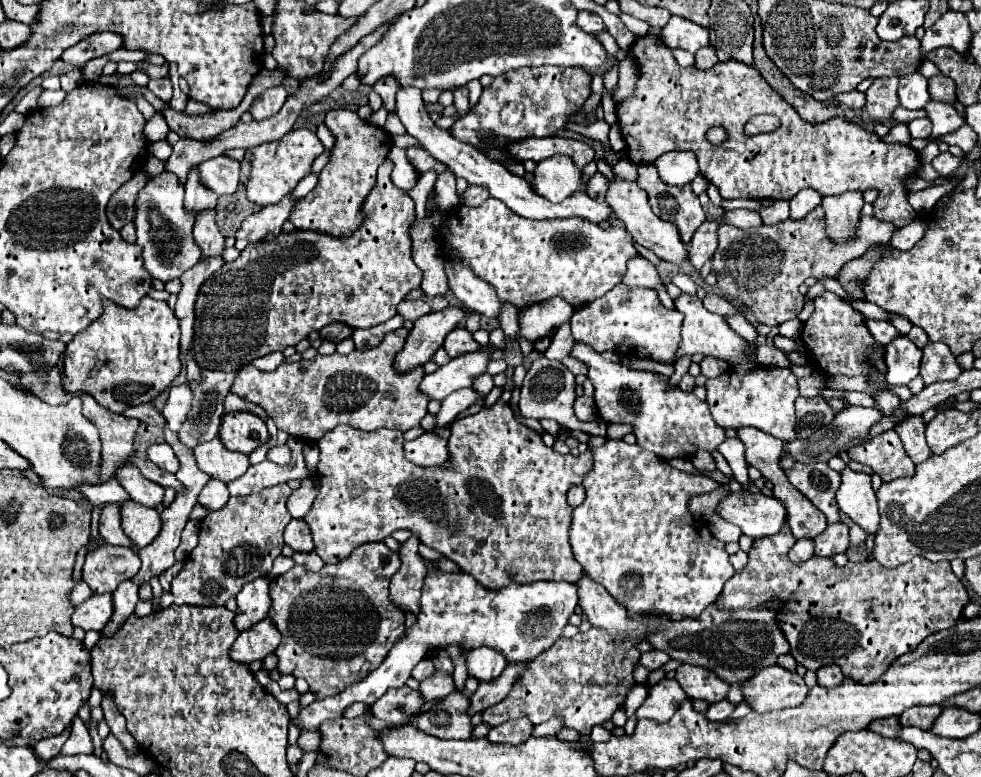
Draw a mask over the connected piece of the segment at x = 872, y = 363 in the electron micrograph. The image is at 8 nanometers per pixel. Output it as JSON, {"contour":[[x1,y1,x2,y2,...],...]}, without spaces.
{"contour":[[823,292,815,298,815,312,805,322,801,334,803,346,809,350,809,360,815,368,827,372,829,376,869,376,875,370,885,374,883,344,879,344,863,324,863,316,855,312,847,302,843,302,833,292]]}

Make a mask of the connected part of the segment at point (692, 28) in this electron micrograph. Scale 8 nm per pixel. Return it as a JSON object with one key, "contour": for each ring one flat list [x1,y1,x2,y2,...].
{"contour":[[671,16,667,26,661,30,661,40,669,48,683,48,695,54,699,48,709,46,709,32,707,28,693,24,691,20]]}

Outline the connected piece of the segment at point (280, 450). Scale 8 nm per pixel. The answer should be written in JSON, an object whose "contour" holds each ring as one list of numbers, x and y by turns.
{"contour":[[275,446,273,450,267,452,267,458,275,464,289,464,291,450,289,450,289,446]]}

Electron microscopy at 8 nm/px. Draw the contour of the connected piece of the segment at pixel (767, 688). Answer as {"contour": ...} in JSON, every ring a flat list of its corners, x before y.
{"contour":[[779,666,759,670,755,676,741,682,741,690,743,700,759,714,799,706,809,692,797,672,787,672]]}

